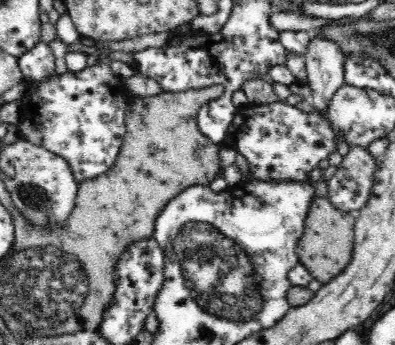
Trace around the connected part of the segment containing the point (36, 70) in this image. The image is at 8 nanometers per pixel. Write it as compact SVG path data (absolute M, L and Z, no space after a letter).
M41 41L33 51L18 57L18 66L28 81L41 81L55 72L55 55L47 43Z

